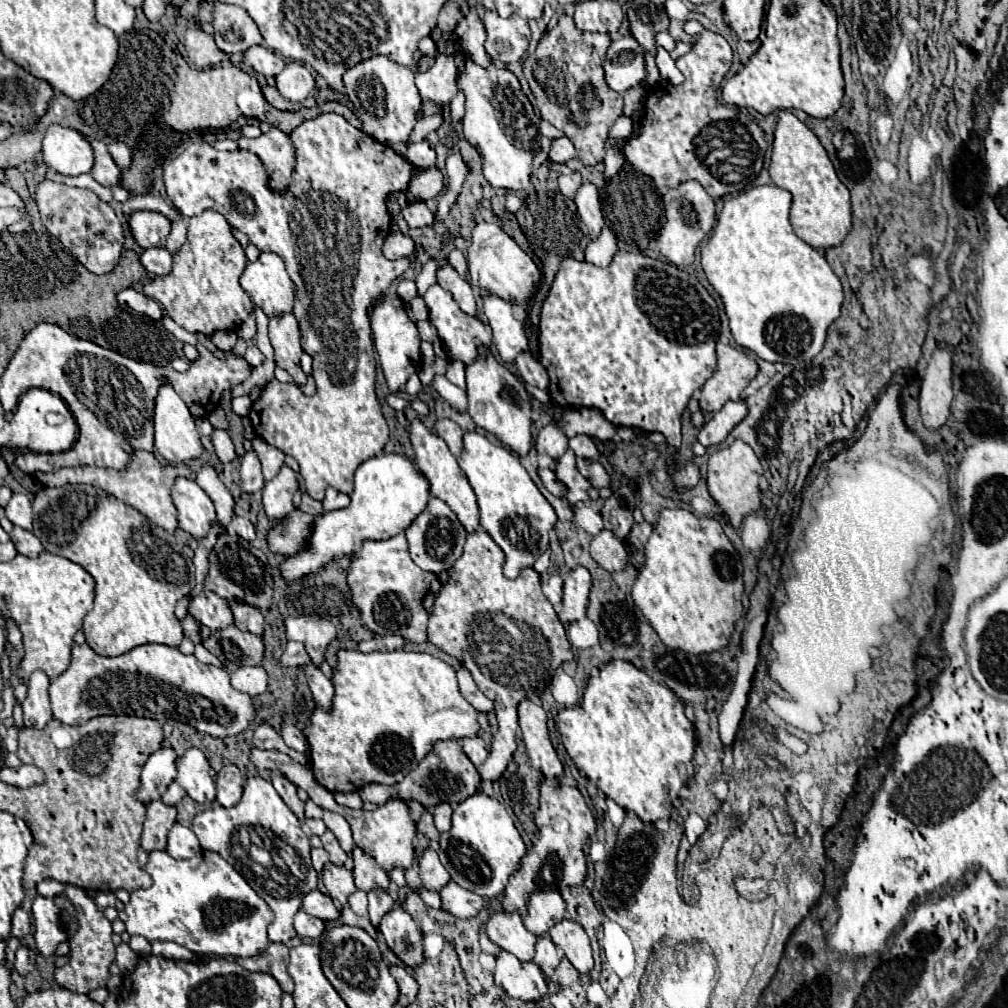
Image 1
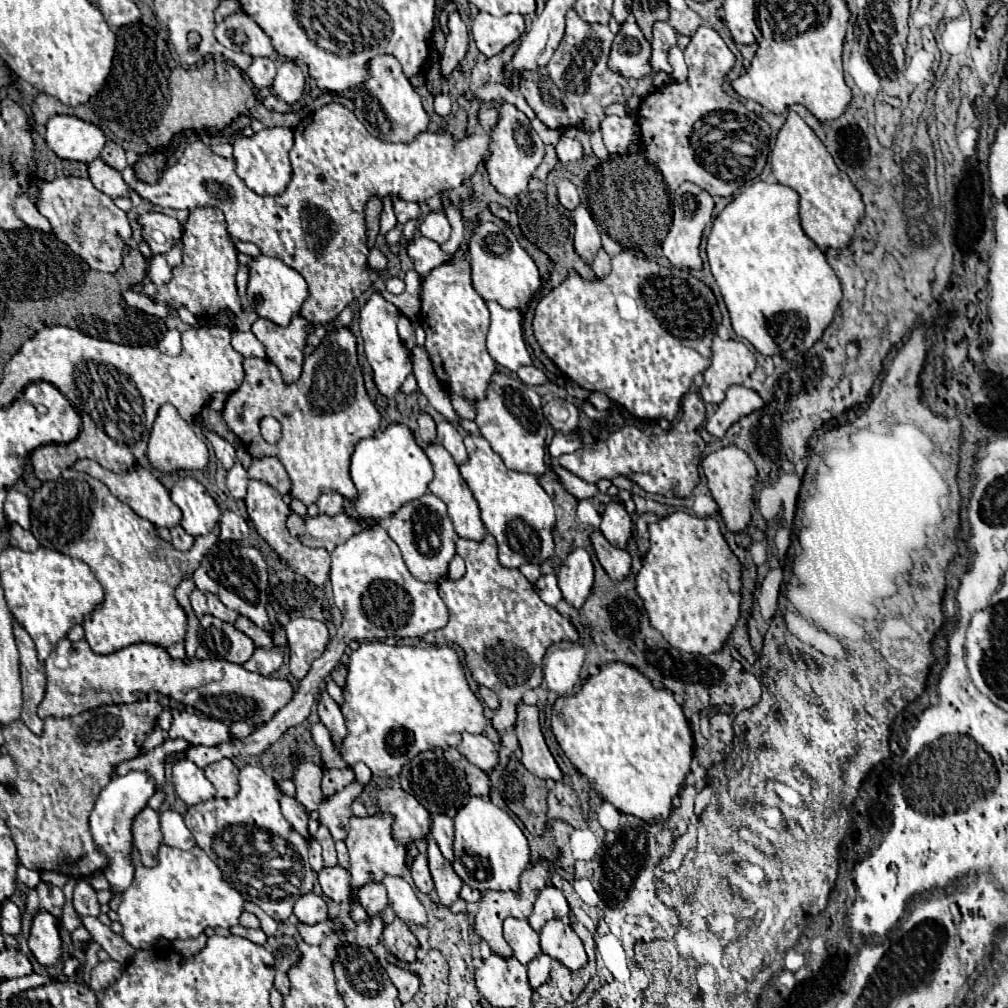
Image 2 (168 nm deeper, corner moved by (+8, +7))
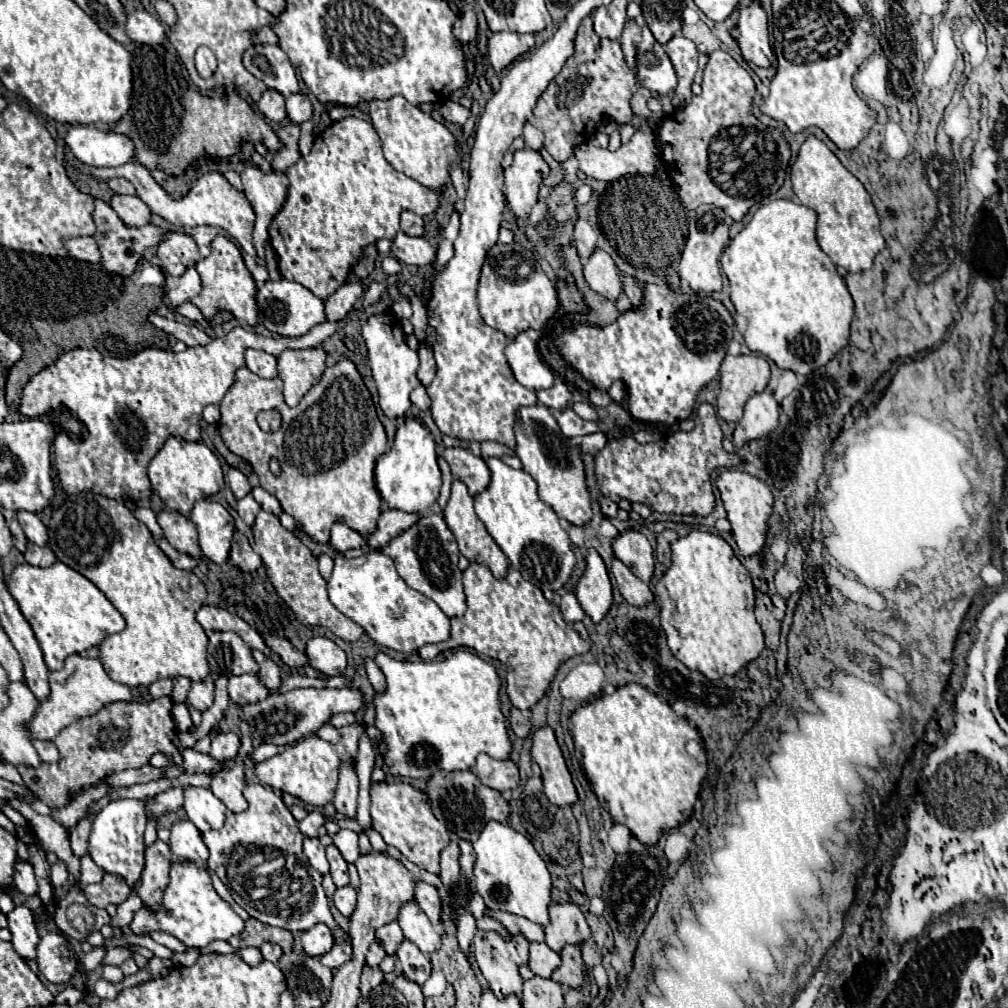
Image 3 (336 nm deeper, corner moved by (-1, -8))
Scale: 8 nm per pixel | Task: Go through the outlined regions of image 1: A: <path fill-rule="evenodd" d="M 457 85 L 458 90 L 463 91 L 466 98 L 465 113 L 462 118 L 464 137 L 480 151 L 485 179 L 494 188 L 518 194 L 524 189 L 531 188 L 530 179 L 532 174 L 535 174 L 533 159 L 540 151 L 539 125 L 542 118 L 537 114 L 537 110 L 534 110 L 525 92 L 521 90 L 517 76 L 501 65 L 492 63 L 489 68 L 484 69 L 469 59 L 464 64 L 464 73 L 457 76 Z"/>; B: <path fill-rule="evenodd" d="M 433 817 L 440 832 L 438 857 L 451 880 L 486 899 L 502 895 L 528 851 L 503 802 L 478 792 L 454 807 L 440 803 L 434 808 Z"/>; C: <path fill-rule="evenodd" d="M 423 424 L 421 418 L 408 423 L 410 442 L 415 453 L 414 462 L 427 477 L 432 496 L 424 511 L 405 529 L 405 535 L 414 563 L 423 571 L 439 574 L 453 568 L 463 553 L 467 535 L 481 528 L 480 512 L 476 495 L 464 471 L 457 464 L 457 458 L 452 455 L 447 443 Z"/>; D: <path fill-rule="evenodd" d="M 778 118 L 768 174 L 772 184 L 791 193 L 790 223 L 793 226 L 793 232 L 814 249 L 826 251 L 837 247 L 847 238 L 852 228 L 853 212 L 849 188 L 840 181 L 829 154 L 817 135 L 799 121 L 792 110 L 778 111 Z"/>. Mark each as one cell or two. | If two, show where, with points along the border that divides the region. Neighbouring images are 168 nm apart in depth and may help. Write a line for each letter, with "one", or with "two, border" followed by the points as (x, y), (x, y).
A: one
B: two, border (453, 807), (451, 810), (450, 828), (440, 834)
C: two, border (431, 496), (440, 498), (468, 533)
D: one

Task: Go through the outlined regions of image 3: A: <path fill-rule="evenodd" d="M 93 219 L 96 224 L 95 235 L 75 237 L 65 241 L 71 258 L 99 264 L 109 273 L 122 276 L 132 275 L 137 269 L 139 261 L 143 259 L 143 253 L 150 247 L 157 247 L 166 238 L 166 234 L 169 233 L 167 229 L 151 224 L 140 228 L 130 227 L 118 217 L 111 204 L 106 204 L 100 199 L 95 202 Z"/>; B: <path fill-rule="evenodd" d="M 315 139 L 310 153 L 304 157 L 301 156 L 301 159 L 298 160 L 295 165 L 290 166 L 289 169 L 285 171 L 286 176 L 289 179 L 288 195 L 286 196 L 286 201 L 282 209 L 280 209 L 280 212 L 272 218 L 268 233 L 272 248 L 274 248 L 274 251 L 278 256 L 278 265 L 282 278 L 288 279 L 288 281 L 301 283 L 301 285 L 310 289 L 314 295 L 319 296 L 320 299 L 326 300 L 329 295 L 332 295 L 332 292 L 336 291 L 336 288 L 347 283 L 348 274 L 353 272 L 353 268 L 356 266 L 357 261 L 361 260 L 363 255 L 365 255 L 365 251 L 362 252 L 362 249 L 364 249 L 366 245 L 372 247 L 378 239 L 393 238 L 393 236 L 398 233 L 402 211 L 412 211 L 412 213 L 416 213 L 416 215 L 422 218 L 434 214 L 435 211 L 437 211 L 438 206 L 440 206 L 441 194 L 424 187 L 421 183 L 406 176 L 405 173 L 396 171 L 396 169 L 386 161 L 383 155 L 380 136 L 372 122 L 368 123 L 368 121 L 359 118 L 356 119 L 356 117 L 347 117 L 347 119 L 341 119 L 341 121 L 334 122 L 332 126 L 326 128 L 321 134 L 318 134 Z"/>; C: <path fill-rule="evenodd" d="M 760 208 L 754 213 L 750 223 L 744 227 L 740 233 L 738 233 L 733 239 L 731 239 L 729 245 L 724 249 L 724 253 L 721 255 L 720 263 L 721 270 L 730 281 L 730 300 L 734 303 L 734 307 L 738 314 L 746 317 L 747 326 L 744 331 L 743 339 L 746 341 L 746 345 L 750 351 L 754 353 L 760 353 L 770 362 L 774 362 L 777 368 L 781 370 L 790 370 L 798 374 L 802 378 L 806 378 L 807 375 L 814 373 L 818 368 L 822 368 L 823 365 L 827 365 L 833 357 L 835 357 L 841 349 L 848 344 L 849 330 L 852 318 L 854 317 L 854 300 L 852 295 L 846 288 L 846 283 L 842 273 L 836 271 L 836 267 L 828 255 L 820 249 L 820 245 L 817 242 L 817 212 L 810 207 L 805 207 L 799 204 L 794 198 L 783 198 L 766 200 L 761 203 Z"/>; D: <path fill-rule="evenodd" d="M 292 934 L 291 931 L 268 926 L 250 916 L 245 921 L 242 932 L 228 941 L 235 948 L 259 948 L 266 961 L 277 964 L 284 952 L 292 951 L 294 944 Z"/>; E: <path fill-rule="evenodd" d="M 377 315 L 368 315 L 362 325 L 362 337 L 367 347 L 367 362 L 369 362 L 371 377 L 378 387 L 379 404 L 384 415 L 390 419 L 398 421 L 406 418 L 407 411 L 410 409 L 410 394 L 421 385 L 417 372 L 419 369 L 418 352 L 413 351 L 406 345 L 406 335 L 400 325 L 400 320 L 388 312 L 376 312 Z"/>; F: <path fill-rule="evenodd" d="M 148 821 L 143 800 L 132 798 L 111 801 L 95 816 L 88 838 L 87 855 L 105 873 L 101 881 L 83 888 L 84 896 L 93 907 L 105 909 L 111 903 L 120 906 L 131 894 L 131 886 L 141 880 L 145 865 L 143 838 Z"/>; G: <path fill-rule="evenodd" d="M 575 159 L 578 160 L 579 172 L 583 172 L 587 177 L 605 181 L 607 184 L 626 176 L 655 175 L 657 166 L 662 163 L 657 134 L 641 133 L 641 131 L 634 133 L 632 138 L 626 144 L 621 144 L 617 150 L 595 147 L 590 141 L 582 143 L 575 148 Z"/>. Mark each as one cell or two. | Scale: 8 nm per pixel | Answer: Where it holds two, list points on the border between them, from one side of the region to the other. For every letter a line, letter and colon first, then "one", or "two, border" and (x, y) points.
A: two, border (93, 235), (98, 244), (100, 263)
B: one
C: one
D: two, border (259, 948), (263, 944), (273, 943), (277, 944), (284, 951)
E: one
F: two, border (105, 872), (114, 872), (121, 875), (130, 886)
G: one

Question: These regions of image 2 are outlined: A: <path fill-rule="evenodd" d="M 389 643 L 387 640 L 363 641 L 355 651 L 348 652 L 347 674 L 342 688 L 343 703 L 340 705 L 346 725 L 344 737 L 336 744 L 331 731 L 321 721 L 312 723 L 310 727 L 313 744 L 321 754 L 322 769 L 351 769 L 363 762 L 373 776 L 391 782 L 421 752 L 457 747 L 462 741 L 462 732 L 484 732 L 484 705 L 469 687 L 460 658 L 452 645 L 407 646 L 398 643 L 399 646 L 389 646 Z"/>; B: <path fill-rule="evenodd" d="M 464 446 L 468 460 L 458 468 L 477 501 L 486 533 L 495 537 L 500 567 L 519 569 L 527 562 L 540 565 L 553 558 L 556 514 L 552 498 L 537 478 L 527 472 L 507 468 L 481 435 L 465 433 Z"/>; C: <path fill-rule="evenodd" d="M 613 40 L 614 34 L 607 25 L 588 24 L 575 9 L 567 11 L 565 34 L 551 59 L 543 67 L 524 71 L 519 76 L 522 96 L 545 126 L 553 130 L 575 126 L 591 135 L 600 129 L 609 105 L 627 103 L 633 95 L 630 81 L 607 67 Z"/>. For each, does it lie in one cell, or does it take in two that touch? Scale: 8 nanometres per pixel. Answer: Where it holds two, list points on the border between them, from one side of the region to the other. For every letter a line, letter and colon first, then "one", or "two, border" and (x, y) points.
A: one
B: one
C: one

